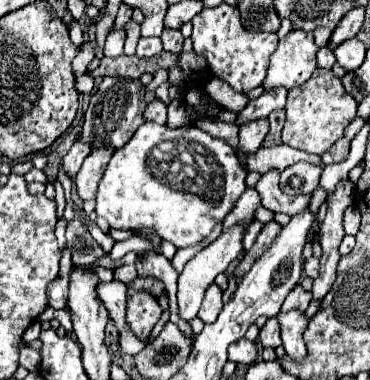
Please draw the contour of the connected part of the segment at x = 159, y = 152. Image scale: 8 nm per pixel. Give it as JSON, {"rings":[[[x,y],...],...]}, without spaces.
{"rings":[[[144,122],[128,144],[114,150],[102,174],[102,182],[98,182],[96,214],[106,218],[112,228],[154,228],[158,236],[172,242],[176,248],[186,248],[202,242],[218,218],[224,218],[234,208],[234,200],[246,190],[244,178],[246,170],[226,140],[212,138],[196,126],[172,130],[168,126]]]}

